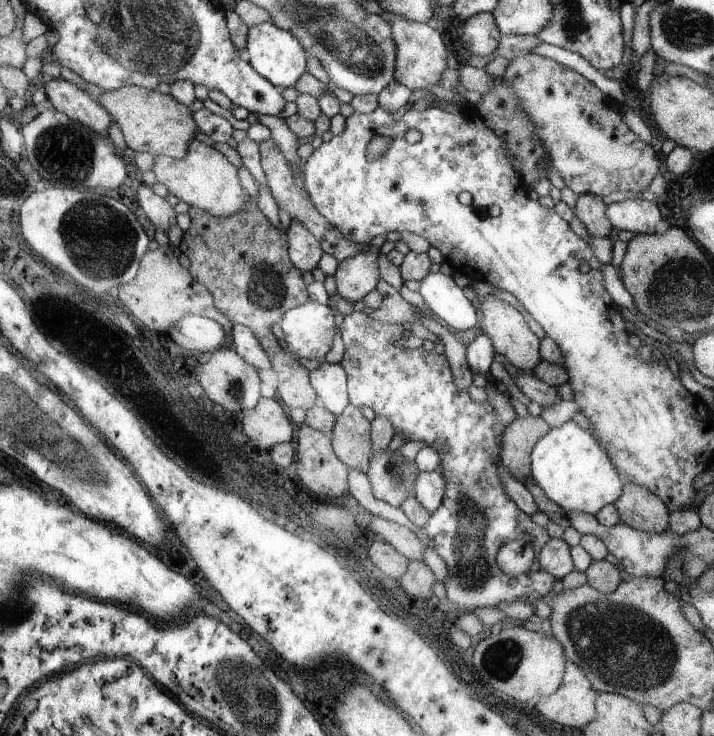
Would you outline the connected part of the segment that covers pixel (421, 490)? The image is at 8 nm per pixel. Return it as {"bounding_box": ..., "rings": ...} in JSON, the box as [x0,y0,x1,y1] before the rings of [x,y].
{"bounding_box":[416,466,447,513],"rings":[[[440,466],[431,472],[420,471],[416,480],[416,497],[427,511],[433,513],[445,497],[447,482]]]}

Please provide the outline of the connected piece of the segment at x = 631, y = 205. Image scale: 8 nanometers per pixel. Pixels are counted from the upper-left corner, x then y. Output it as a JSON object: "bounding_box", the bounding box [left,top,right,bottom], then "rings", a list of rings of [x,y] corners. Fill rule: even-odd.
{"bounding_box":[608,200,660,234],"rings":[[[630,200],[612,203],[608,208],[610,222],[619,231],[628,230],[634,234],[650,234],[660,222],[660,210],[652,201]]]}

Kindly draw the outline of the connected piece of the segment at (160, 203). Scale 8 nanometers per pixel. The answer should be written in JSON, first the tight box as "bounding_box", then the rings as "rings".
{"bounding_box":[138,182,177,232],"rings":[[[142,182],[138,188],[138,204],[144,210],[144,214],[150,218],[150,222],[157,228],[168,232],[171,226],[177,224],[174,208],[166,201],[154,193],[152,187]]]}

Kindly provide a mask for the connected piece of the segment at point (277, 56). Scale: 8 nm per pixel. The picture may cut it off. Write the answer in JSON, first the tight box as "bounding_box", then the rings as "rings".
{"bounding_box":[244,20,306,90],"rings":[[[268,20],[249,28],[244,55],[258,74],[284,90],[306,72],[306,51],[294,34]]]}

